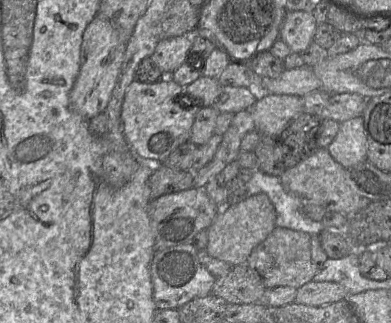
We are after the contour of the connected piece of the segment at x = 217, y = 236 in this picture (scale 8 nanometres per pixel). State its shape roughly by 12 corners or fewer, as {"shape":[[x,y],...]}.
{"shape":[[264,193],[220,209],[205,251],[232,267],[276,227]]}

